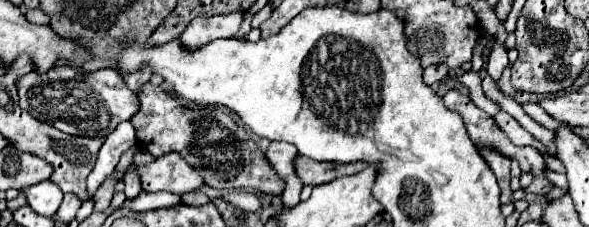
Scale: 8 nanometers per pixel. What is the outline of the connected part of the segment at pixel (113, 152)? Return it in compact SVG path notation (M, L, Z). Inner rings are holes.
M129 121L121 123L121 125L103 141L103 145L101 145L101 149L99 149L97 163L95 163L95 167L93 167L93 171L89 173L89 179L87 179L87 189L89 189L89 193L95 193L97 187L105 181L105 177L109 177L109 175L115 171L121 155L123 155L129 147L133 147L135 141L137 141L137 135L135 135L135 129L133 129L133 125L131 125Z

